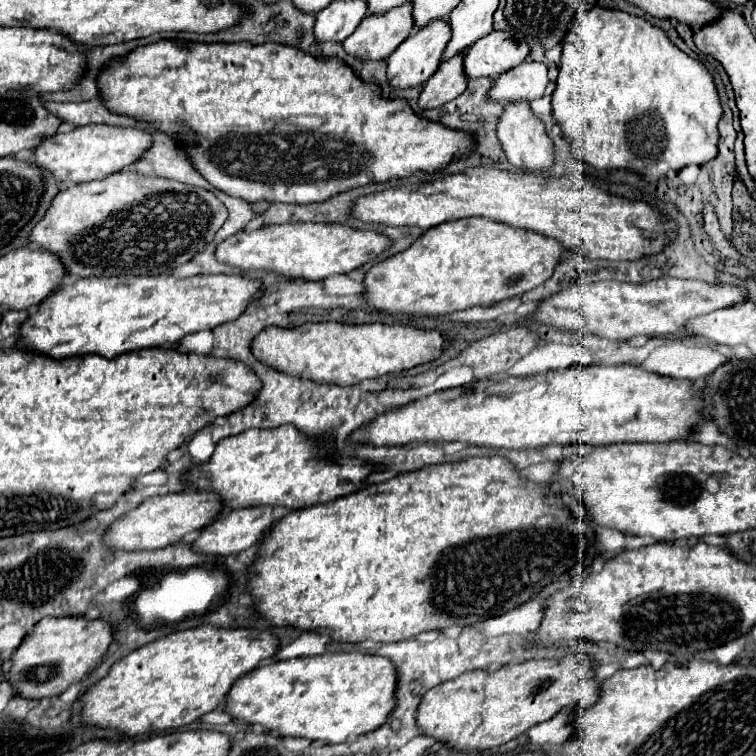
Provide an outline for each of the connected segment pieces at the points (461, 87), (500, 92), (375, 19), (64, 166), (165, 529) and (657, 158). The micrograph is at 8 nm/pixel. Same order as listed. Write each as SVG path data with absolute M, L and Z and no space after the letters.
M462 54L446 60L440 64L436 74L430 76L430 80L422 86L418 106L422 110L438 108L456 96L460 96L466 90L466 76L462 68Z
M522 62L520 66L500 74L488 90L490 102L532 102L542 98L548 84L548 70L542 62Z
M412 4L394 8L388 16L366 16L342 46L358 60L386 60L412 32Z
M90 124L74 128L66 134L54 134L44 138L34 148L34 164L50 172L62 184L78 184L104 178L112 172L118 172L122 166L136 162L144 148L152 144L150 134L140 128L116 128L104 124Z
M186 490L186 494L176 492L176 494L148 498L138 508L114 520L104 532L102 544L112 550L126 550L126 552L164 548L168 544L178 542L188 532L198 532L200 528L204 528L204 524L210 524L218 512L220 512L220 500L212 492Z
M592 8L586 12L577 12L572 22L572 30L564 36L562 40L562 60L560 60L560 72L556 78L556 88L552 94L552 114L556 118L556 122L562 128L564 138L570 142L572 152L588 162L590 166L604 170L604 172L612 172L612 170L630 170L634 174L638 174L640 178L644 178L646 182L654 184L662 178L668 176L670 170L680 172L682 168L696 164L702 166L706 162L710 162L716 154L716 140L718 140L718 120L722 116L722 108L720 108L720 100L718 100L718 92L716 86L712 82L712 76L708 74L708 70L694 58L690 58L688 54L684 54L680 48L676 48L668 36L664 34L664 30L652 26L648 20L638 18L638 16L630 16L626 12L620 10L604 10L604 8Z

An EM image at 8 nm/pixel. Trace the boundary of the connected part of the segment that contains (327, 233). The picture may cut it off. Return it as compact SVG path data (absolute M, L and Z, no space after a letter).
M278 224L262 226L254 232L238 232L216 246L216 260L236 266L244 272L266 270L288 280L324 280L334 274L346 274L390 246L390 240L376 232L352 230L340 224Z

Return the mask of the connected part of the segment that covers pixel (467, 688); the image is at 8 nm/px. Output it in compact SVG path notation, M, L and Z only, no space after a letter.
M570 654L560 660L526 660L500 668L472 670L454 680L430 688L422 696L422 702L416 710L416 726L424 736L432 736L434 740L444 742L454 750L488 750L524 734L530 726L552 718L556 712L564 710L572 702L576 702L578 710L586 710L588 706L592 706L598 698L598 684L592 682L592 676L592 660L584 654Z

